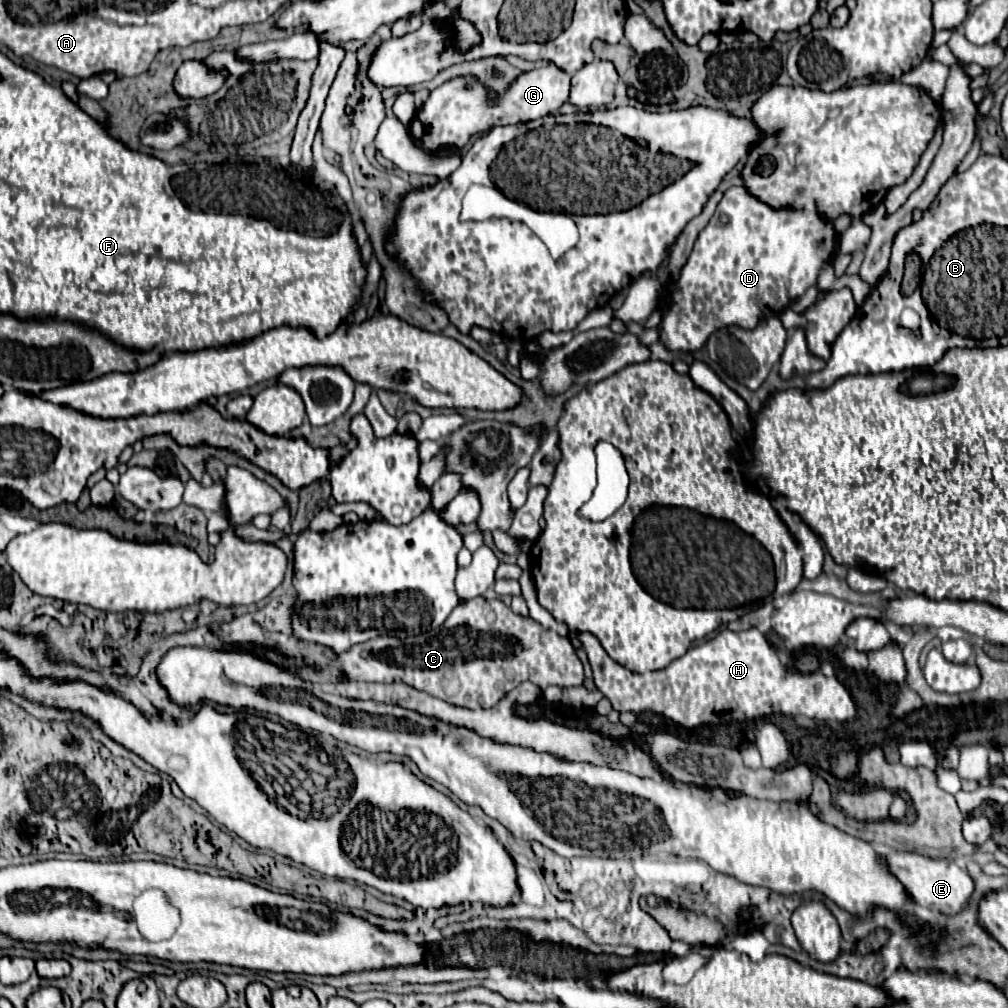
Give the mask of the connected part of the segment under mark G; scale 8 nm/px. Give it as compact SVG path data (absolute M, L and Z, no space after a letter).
M556 64L522 72L506 92L492 96L492 92L476 76L452 78L430 92L426 102L418 108L410 122L410 140L426 154L440 154L440 150L454 148L460 152L474 134L486 134L496 126L530 122L556 112L570 96L570 76Z

